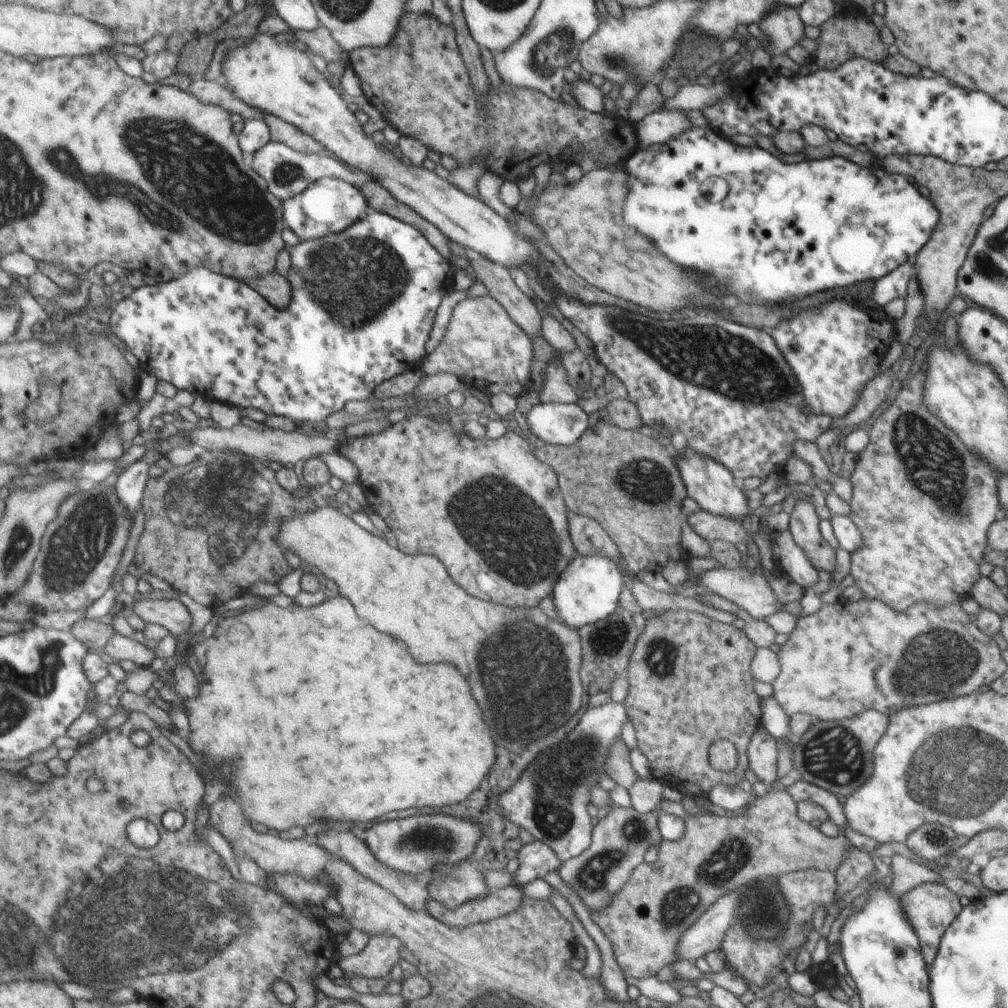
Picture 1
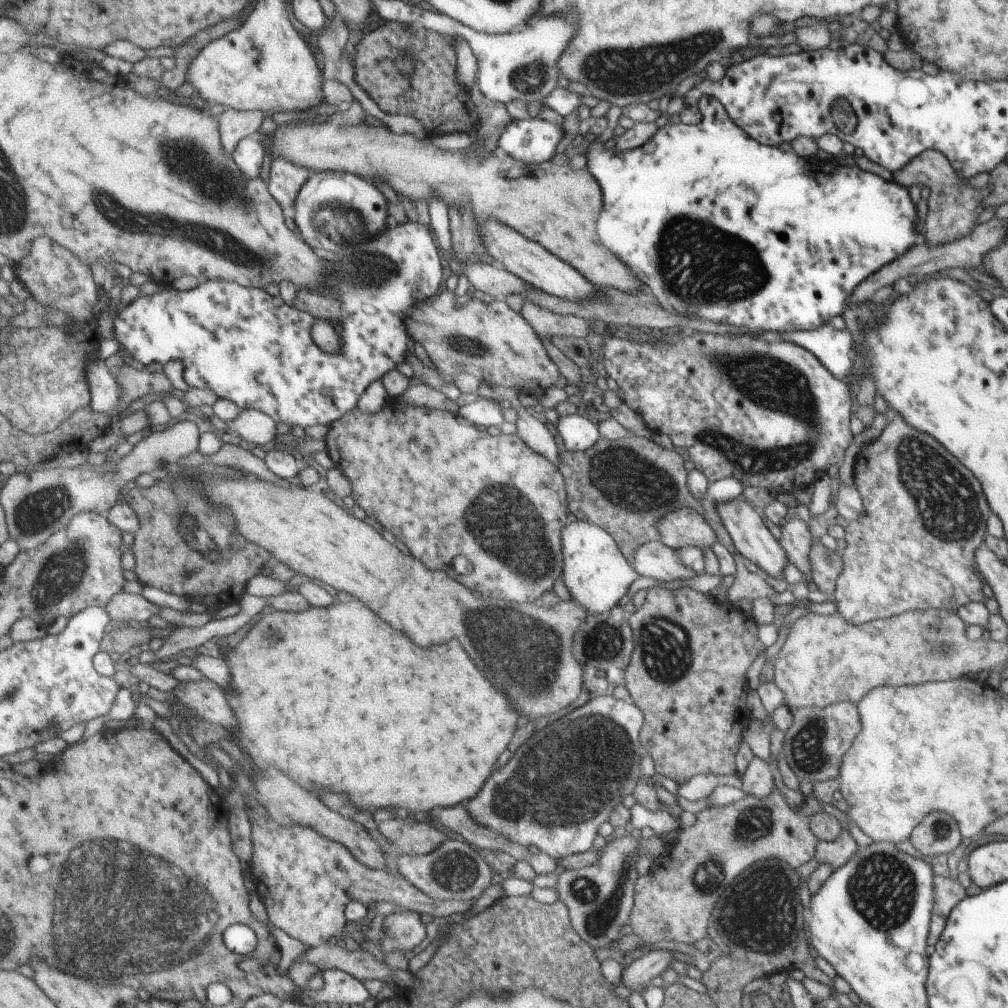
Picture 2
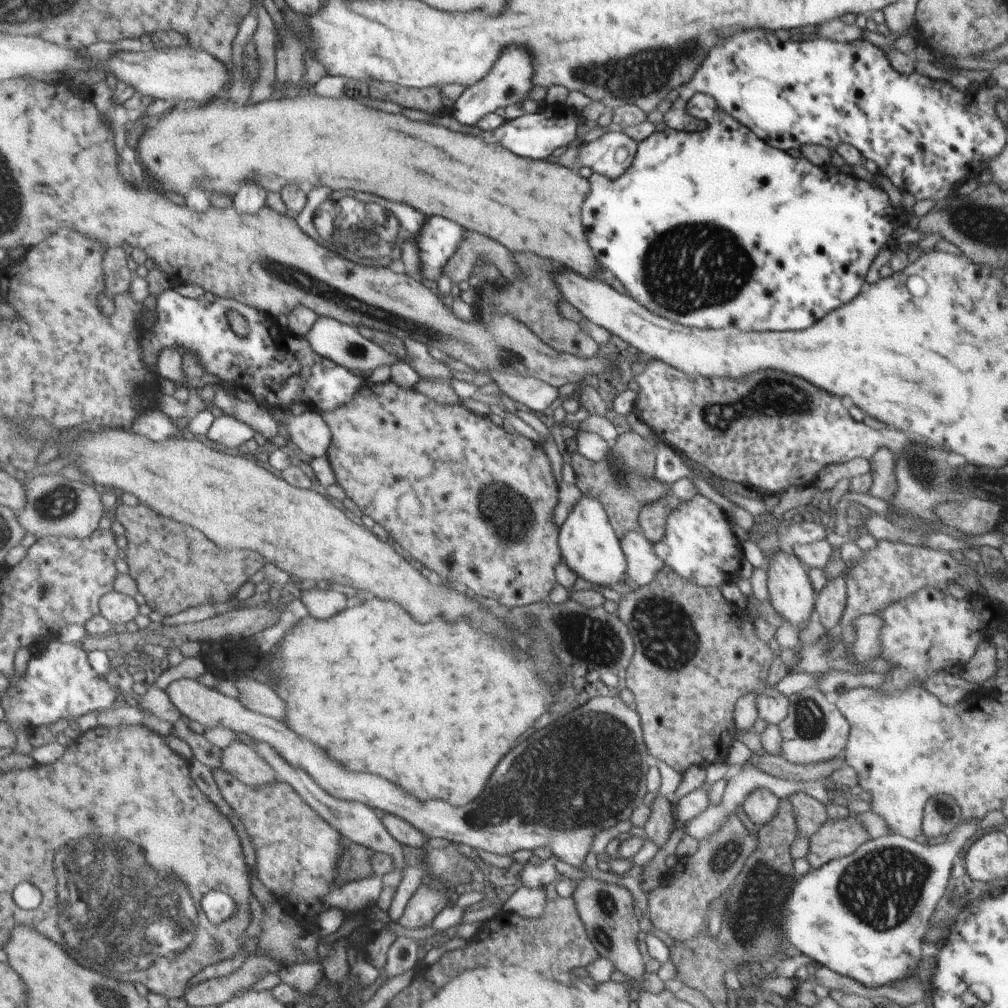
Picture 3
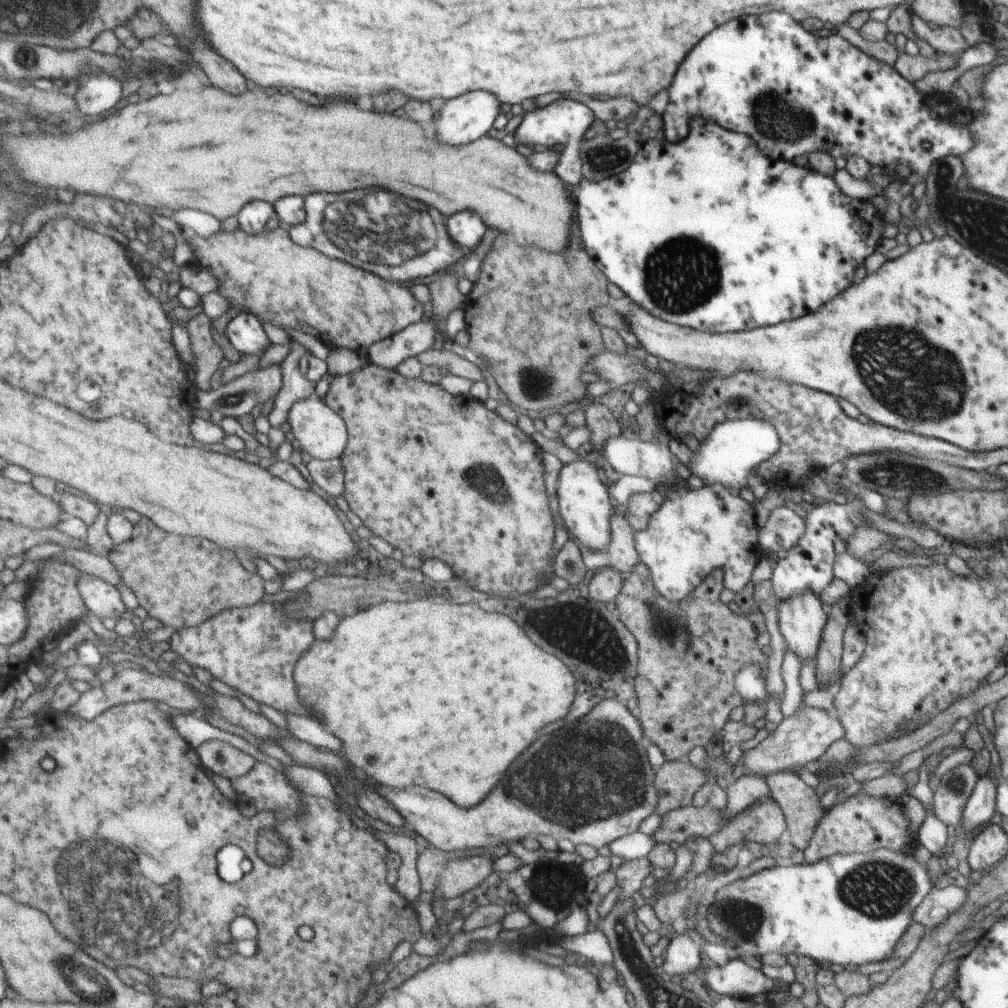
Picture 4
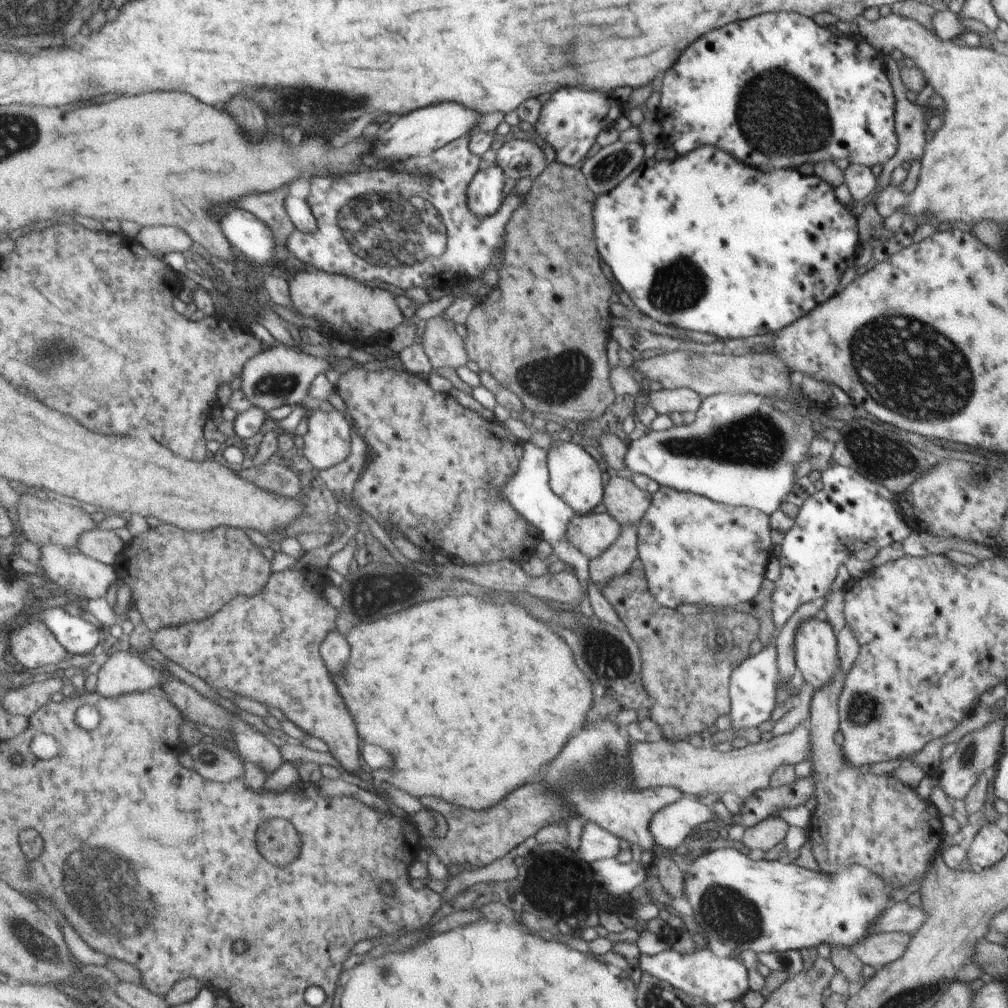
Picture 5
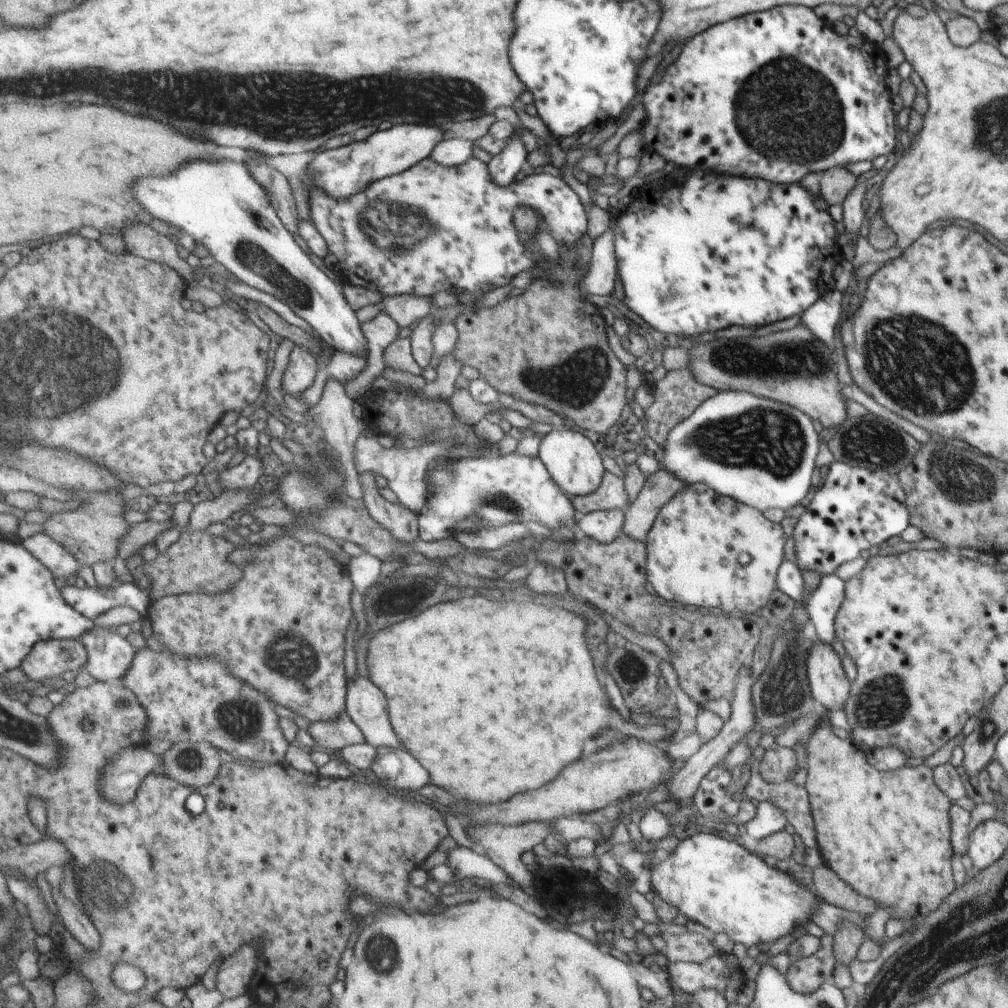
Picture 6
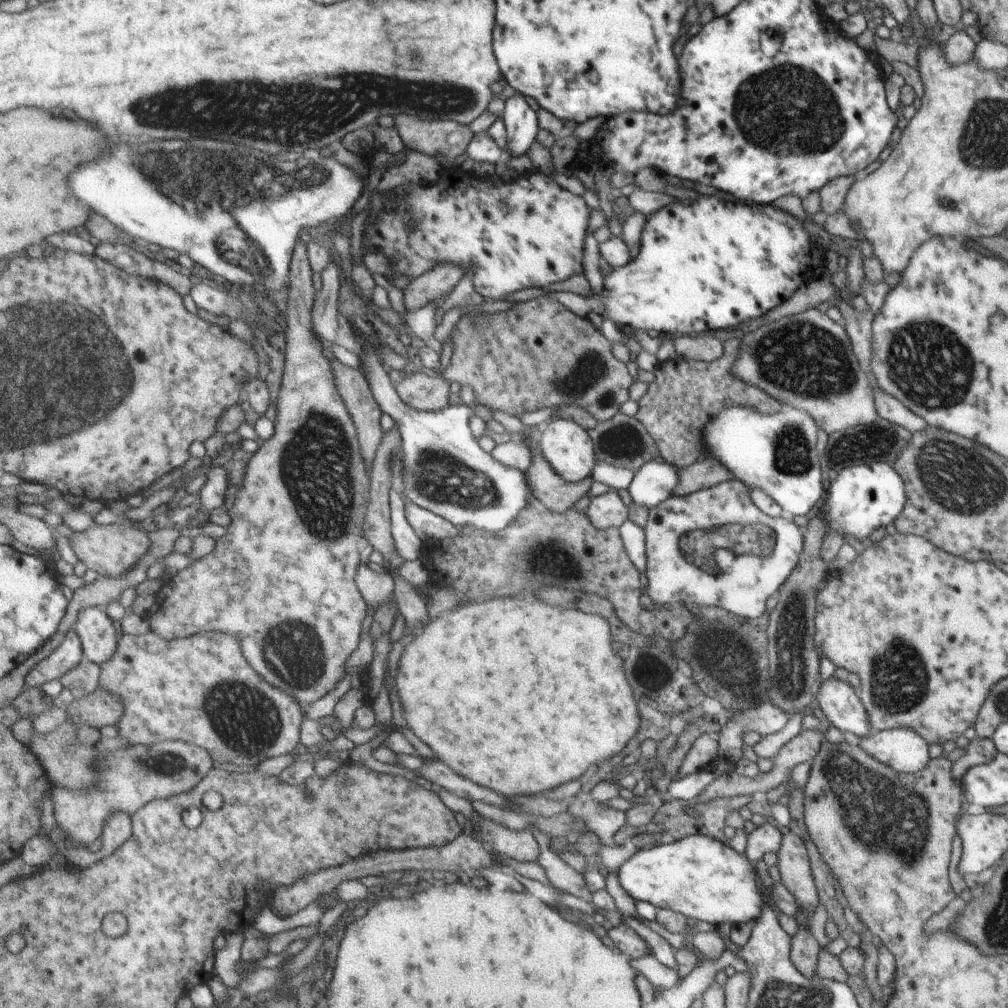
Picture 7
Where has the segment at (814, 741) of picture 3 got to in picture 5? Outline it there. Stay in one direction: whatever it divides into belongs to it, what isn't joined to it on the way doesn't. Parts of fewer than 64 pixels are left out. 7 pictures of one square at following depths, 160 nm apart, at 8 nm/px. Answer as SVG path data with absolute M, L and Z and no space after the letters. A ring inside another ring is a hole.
M800 723L786 734L760 740L755 744L742 743L728 751L704 745L693 747L685 741L671 742L665 738L656 742L632 742L628 748L632 783L636 787L668 787L679 789L683 796L699 797L705 794L732 793L747 798L770 786L771 774L777 766L793 766L810 757L809 732L806 723Z

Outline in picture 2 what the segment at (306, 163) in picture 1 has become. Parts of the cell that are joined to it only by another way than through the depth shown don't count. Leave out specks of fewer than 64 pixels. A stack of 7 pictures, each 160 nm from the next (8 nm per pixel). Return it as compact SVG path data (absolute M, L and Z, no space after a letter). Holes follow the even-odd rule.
M277 155L271 159L268 189L277 202L287 210L294 202L304 184L309 180L309 170Z

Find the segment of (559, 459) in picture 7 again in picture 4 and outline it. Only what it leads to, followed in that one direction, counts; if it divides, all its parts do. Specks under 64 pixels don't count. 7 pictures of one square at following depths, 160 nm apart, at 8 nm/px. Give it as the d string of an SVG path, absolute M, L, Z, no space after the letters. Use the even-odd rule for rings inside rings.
M587 462L565 464L556 479L558 512L570 539L594 551L603 551L609 544L609 514L611 504L603 484L599 482L595 470Z

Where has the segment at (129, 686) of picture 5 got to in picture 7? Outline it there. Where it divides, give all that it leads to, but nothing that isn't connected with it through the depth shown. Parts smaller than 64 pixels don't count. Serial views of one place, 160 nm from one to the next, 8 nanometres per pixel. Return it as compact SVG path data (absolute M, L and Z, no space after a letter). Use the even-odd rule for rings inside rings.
M90 607L79 612L72 628L81 637L85 658L102 665L118 651L119 639L103 608Z

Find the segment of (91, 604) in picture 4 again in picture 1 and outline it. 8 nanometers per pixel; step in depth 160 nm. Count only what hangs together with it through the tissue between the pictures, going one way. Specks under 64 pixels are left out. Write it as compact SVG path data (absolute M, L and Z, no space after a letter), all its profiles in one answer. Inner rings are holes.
M179 598L139 600L134 604L134 612L146 623L164 626L173 637L187 634L193 624L189 608Z

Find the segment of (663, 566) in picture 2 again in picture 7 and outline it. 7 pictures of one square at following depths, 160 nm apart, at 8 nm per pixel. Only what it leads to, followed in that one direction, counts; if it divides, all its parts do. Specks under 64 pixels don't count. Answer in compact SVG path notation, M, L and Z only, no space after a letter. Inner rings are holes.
M607 491L606 494L593 495L585 510L585 516L589 524L595 529L603 530L610 527L619 528L627 520L627 507L614 492Z

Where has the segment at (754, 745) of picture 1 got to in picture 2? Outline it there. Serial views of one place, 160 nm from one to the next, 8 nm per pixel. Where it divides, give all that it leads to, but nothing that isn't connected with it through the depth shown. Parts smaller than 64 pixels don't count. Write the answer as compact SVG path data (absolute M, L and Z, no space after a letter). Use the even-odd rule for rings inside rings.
M753 757L742 773L742 788L745 795L767 798L773 790L772 771L759 757Z

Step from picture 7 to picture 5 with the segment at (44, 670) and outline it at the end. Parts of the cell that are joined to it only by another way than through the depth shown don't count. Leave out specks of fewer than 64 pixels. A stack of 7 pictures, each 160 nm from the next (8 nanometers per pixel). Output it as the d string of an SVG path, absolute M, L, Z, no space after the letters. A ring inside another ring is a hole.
M31 620L19 628L15 636L11 636L11 652L21 667L29 671L47 664L57 664L67 654L74 655L39 620Z

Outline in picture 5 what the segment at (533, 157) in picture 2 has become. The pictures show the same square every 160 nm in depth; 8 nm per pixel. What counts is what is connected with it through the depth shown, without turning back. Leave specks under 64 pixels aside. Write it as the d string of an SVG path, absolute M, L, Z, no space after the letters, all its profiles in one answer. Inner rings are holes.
M576 87L561 88L553 93L540 110L540 116L535 122L534 130L555 151L555 160L566 167L578 168L585 158L587 150L593 146L595 136L601 130L609 130L615 118L621 116L621 102L613 100L610 94L599 93L592 89L577 89Z

